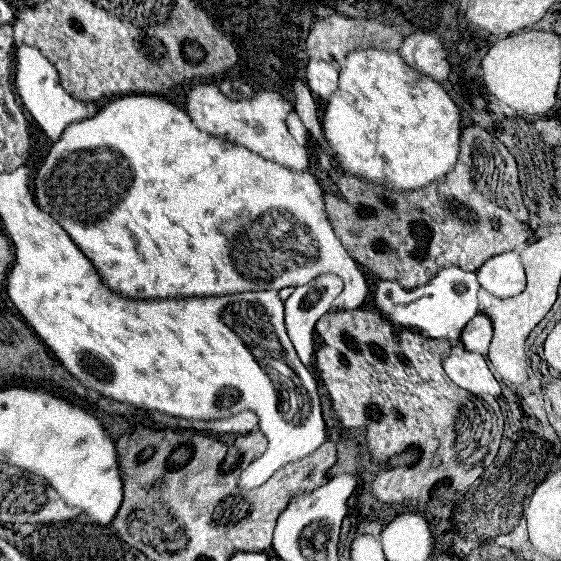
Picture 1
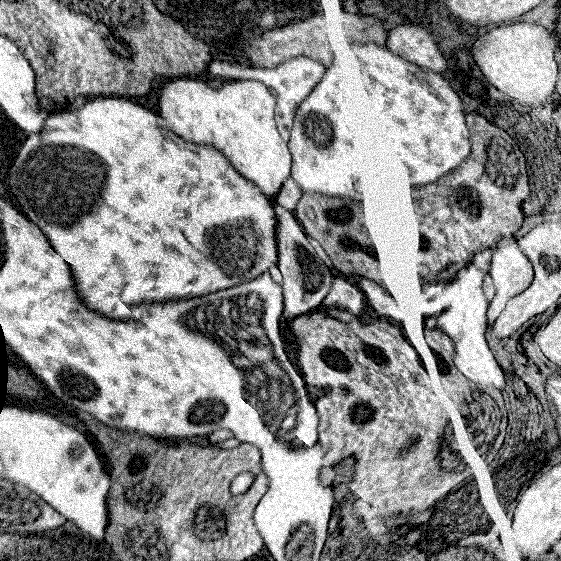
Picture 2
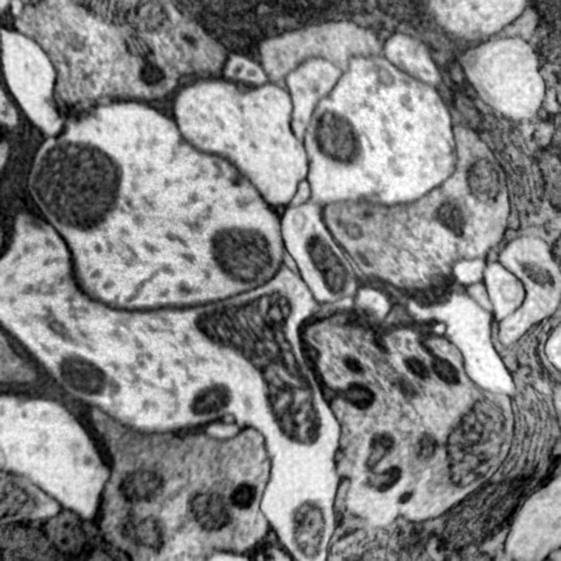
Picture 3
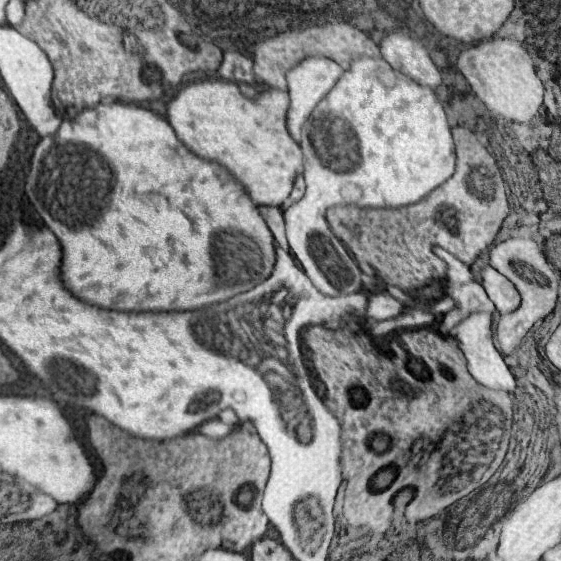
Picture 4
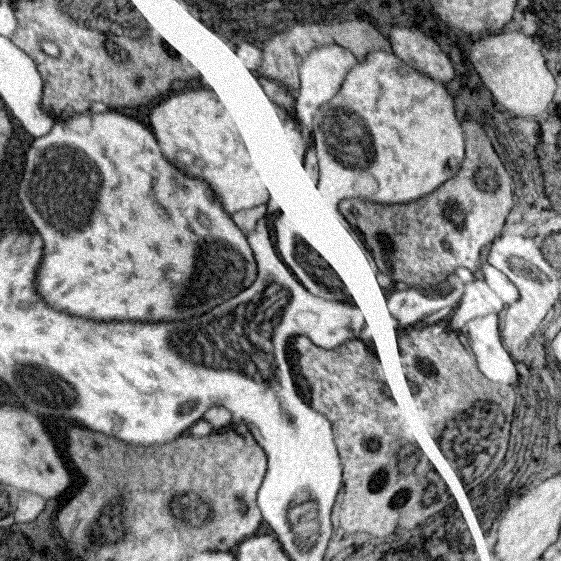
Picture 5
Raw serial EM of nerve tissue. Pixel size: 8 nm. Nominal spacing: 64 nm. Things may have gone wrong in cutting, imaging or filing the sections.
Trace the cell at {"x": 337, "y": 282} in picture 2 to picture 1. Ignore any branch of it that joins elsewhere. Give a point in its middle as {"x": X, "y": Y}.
{"x": 156, "y": 205}

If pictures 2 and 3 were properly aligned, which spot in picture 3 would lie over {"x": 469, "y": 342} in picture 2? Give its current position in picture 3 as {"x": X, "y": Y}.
{"x": 473, "y": 350}

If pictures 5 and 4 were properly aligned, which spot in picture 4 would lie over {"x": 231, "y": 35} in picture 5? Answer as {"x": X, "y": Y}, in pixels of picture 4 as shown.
{"x": 216, "y": 44}

